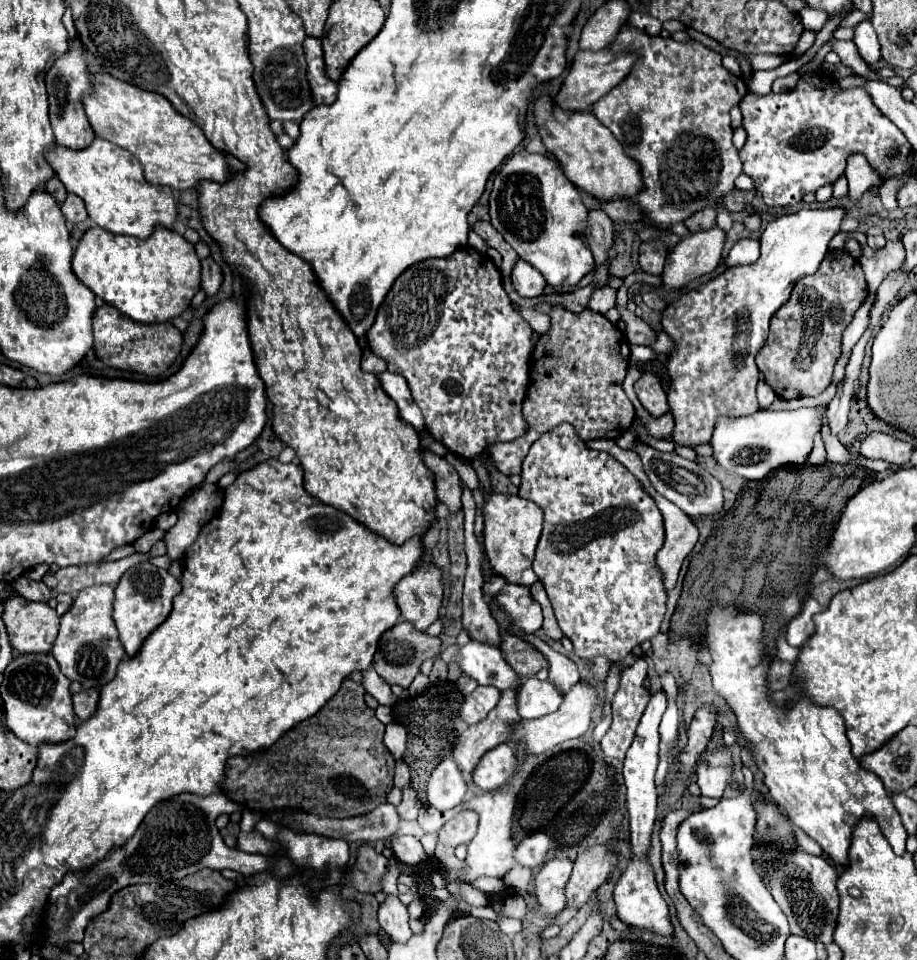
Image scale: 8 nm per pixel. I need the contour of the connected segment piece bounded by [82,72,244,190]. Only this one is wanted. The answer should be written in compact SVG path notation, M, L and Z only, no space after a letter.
M106 72L94 74L92 84L92 94L82 98L92 130L96 136L130 150L142 162L144 176L150 184L186 190L196 188L202 180L226 182L230 170L242 170L244 164L208 144L204 132L190 118L178 114L162 94L142 90Z

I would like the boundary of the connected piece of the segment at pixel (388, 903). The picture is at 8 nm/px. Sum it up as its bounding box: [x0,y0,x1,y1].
[378,896,412,942]

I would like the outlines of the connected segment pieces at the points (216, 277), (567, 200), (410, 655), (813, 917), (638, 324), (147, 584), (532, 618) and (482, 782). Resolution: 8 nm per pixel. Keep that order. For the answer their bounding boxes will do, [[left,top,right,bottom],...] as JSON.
[[200,258,222,296],[488,150,594,286],[374,622,442,688],[766,850,838,944],[624,314,654,346],[114,562,182,656],[490,582,542,634],[472,744,516,790]]

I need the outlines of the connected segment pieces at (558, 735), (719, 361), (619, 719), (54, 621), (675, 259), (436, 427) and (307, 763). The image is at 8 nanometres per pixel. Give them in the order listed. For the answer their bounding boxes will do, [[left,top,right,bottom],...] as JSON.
[[512,680,600,754],[662,208,846,446],[602,658,650,760],[4,596,58,654],[664,224,726,290],[366,246,532,460],[220,680,394,820]]

